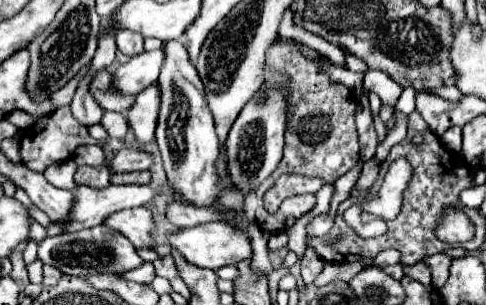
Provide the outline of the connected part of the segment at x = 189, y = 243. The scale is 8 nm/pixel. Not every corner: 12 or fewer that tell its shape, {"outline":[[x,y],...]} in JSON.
{"outline":[[221,222],[169,238],[191,264],[211,270],[253,258],[247,232]]}

